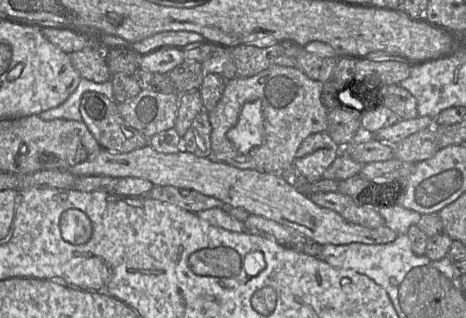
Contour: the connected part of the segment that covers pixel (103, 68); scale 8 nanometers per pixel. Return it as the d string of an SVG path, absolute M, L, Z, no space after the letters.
M94 45L69 55L74 68L82 78L95 83L111 80L113 75L107 66L104 49Z

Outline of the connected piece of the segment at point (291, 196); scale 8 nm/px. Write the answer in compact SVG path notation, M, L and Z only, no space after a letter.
M146 145L130 152L120 153L102 148L93 159L68 166L62 170L67 170L76 177L137 177L147 179L157 186L174 186L194 190L203 195L217 198L225 205L243 208L252 215L263 216L276 221L305 235L310 242L320 245L387 244L399 236L386 225L368 228L346 221L335 211L320 207L312 202L308 195L289 183L283 174L240 169L219 162L214 158L198 157L185 150L165 154L157 152L150 145Z

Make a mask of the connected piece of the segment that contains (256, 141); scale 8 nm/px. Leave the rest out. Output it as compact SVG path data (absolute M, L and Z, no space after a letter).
M258 102L243 106L237 123L227 131L226 137L241 153L247 153L262 144L263 115Z

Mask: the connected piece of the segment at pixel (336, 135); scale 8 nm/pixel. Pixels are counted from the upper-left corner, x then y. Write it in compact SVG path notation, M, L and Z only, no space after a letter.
M335 108L329 110L326 132L340 146L345 147L358 141L363 112L352 108Z

